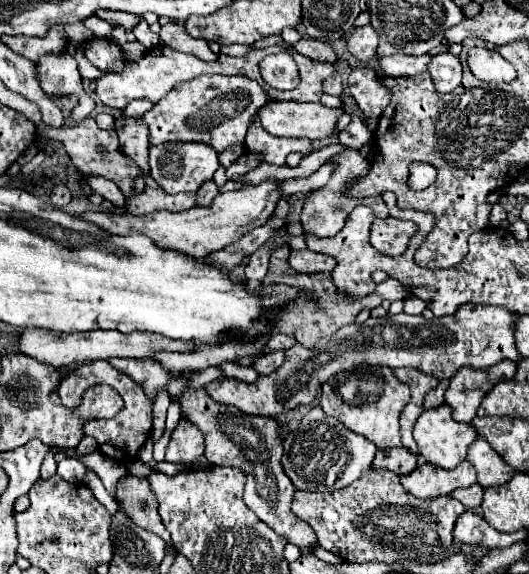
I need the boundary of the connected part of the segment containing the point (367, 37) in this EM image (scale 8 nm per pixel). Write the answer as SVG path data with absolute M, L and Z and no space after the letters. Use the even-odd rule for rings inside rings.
M372 25L356 27L348 39L348 51L360 59L362 63L372 63L376 59L378 49L378 35L374 33Z

